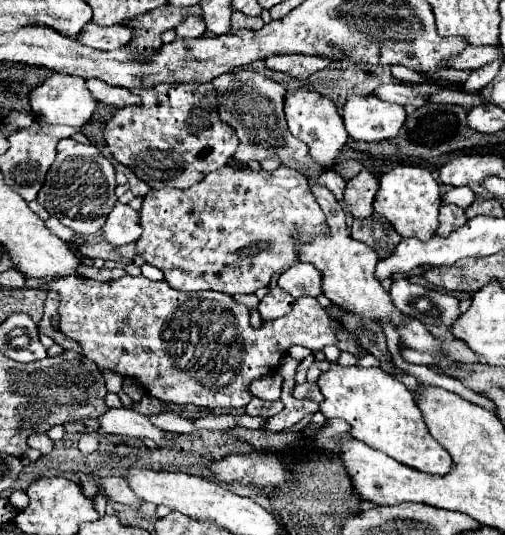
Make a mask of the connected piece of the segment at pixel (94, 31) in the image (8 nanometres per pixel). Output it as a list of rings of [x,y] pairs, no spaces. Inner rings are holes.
[[[90,24],[90,28],[84,28],[76,40],[80,44],[86,44],[90,48],[98,48],[98,50],[116,50],[122,48],[124,44],[128,44],[132,40],[132,30],[128,28],[120,28],[120,26],[108,26],[108,28],[100,28],[96,24]]]

